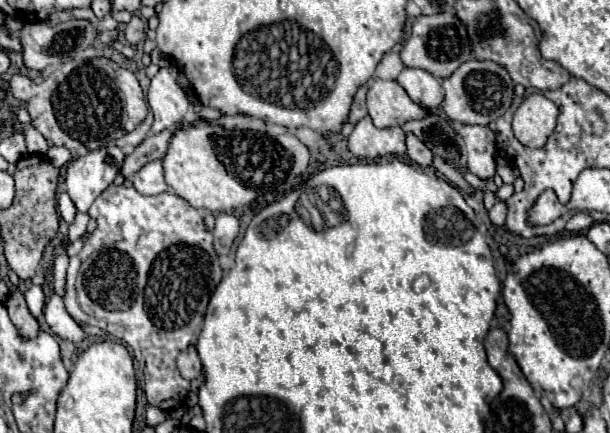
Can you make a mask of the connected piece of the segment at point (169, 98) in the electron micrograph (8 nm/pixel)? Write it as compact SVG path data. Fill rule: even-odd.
M166 66L160 68L160 72L152 78L152 84L148 88L148 104L154 110L152 134L174 128L184 120L188 112L188 100L176 82L176 76L178 70L174 66Z

